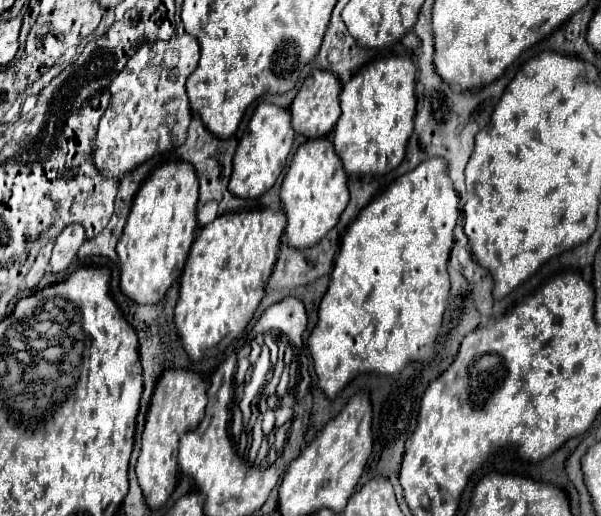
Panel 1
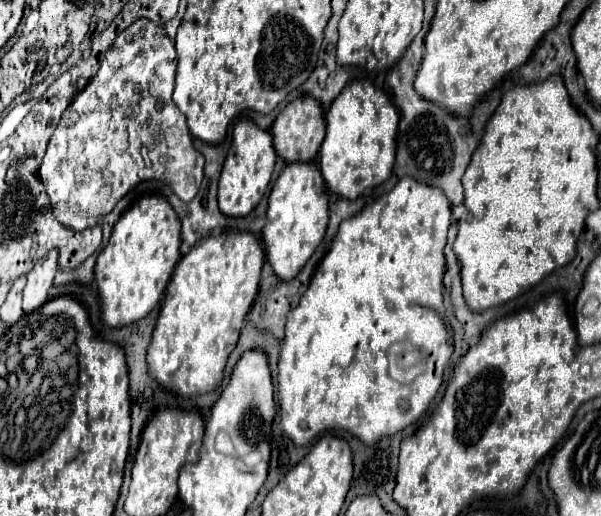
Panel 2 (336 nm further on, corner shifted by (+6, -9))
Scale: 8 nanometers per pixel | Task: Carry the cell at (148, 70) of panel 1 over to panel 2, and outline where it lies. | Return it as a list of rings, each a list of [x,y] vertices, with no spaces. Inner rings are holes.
[[[137,19],[107,51],[97,75],[63,113],[39,177],[59,223],[73,231],[93,227],[137,183],[159,179],[189,203],[201,181],[205,157],[195,149],[185,115],[173,103],[175,43],[153,21]]]

